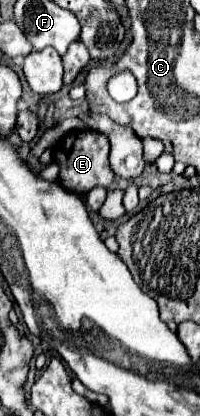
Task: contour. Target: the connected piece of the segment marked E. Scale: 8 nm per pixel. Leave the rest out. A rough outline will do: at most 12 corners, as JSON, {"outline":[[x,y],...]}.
{"outline":[[70,132],[54,146],[58,184],[74,194],[110,188],[108,136]]}

